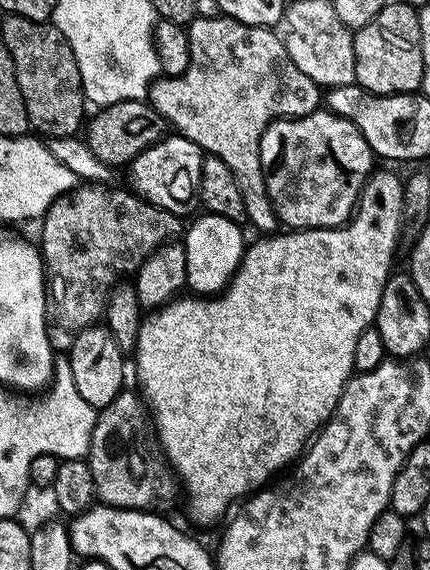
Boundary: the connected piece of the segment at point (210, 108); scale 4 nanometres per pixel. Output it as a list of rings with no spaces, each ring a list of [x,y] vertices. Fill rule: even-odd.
[[[229,18],[217,20],[195,19],[189,25],[192,46],[192,66],[183,76],[171,76],[155,80],[148,103],[165,118],[167,125],[177,135],[188,138],[200,146],[206,156],[215,156],[232,170],[240,194],[244,194],[244,210],[248,224],[258,234],[274,234],[279,231],[280,221],[266,189],[266,175],[262,169],[260,146],[270,124],[277,120],[299,120],[319,111],[324,104],[323,89],[318,87],[288,54],[285,39],[269,28],[253,28]]]

